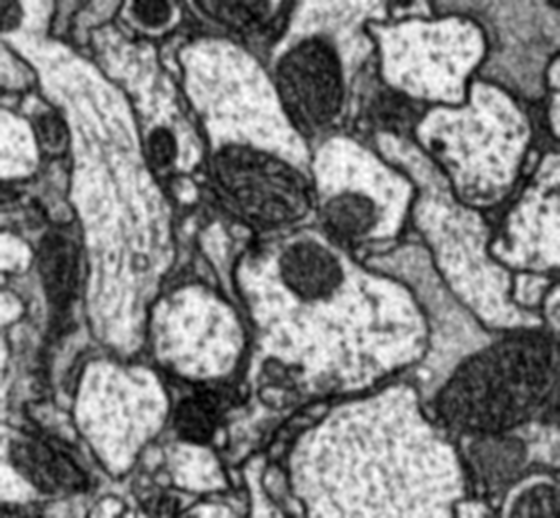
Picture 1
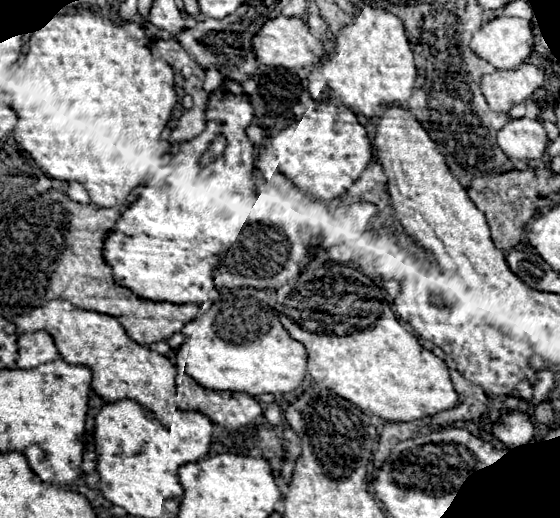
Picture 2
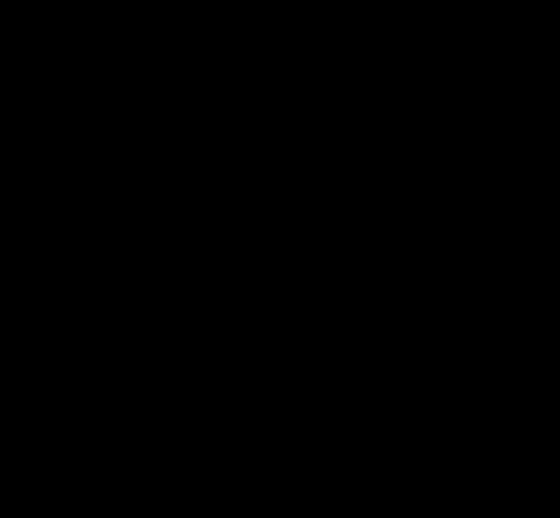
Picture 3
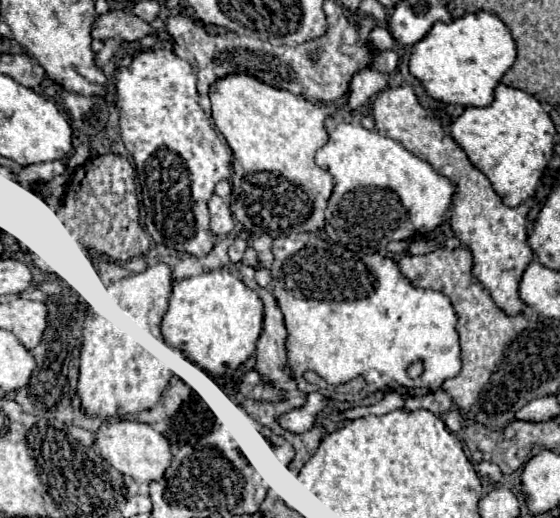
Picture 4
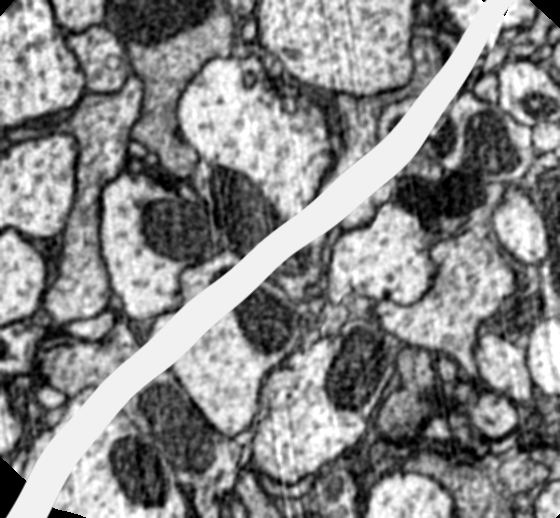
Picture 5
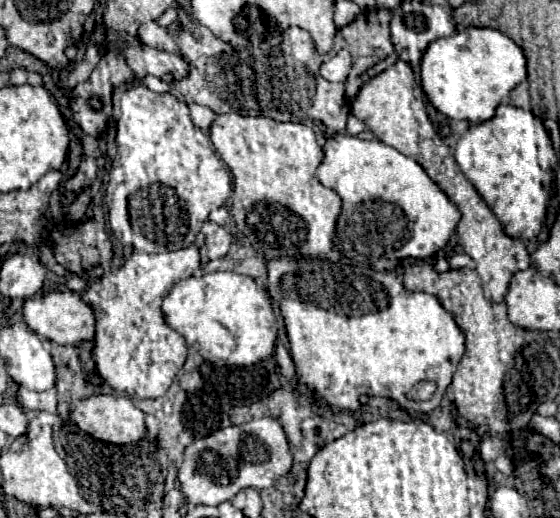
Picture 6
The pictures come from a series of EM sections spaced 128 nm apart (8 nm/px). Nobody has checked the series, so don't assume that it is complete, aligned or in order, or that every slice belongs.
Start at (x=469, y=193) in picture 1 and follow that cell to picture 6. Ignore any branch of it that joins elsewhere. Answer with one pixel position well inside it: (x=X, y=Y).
(x=511, y=161)

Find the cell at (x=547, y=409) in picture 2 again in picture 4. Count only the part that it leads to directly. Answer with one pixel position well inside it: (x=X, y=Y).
(x=148, y=9)

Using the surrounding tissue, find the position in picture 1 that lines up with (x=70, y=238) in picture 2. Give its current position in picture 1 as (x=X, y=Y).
(x=460, y=378)

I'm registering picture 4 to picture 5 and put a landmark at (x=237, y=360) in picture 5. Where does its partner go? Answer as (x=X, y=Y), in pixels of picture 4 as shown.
(x=271, y=158)

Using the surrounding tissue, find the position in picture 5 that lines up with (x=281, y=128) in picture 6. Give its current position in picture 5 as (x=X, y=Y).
(x=194, y=377)

